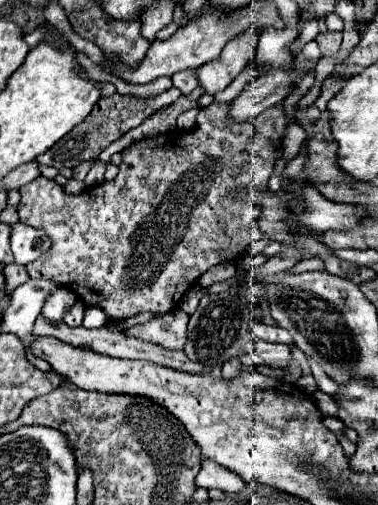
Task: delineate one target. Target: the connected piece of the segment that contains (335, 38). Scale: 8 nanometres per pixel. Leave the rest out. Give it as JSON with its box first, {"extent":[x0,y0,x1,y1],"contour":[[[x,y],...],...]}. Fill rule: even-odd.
{"extent":[315,31,343,55],"contour":[[[325,31],[325,33],[319,33],[315,37],[315,41],[317,41],[319,49],[321,49],[321,55],[337,53],[339,47],[341,47],[341,39],[343,39],[341,31]]]}

